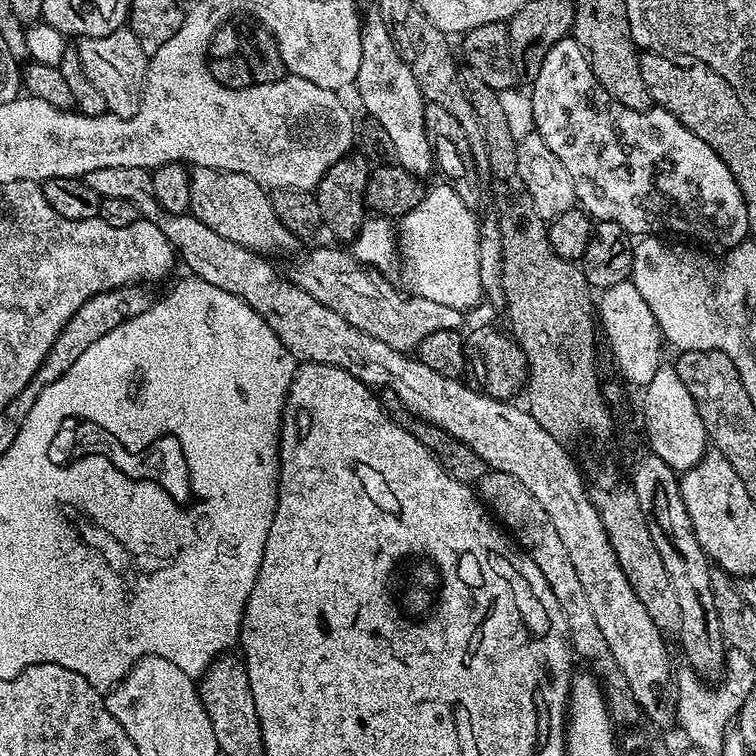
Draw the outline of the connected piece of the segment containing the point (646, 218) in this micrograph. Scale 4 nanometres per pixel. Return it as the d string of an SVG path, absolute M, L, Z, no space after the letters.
M565 38L550 46L536 79L531 81L530 95L536 123L534 131L550 146L562 166L566 166L570 182L574 182L576 203L593 221L618 222L633 238L651 236L659 233L659 228L665 228L668 232L681 232L704 244L713 244L716 250L727 250L749 239L746 202L726 162L702 138L686 130L674 114L659 106L646 112L630 110L606 94L576 40Z

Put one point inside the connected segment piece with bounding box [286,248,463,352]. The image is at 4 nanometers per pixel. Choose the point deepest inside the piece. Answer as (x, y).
(363, 295)

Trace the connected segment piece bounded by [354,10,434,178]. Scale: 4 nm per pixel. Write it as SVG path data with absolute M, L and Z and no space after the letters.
M365 11L359 34L362 58L358 65L354 88L360 91L360 100L366 110L364 112L382 122L383 129L390 134L397 154L395 163L418 177L427 177L427 172L433 171L434 161L424 125L426 101L410 66L396 49L393 29L380 17L379 11Z

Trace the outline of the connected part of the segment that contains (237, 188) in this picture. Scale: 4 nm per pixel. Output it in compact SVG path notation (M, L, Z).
M217 168L191 169L190 200L188 206L191 215L196 216L214 230L214 234L222 234L222 238L230 238L243 248L261 254L272 252L292 252L298 244L298 238L282 222L278 222L278 214L274 214L272 197L263 186L254 182L241 172L223 172Z

